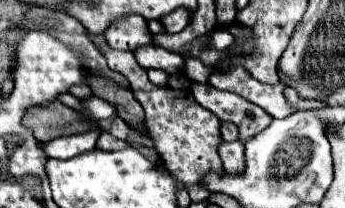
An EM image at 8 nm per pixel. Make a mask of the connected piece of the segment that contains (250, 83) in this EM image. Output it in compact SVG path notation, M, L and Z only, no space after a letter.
M230 65L224 71L214 71L208 77L208 83L216 89L234 91L234 93L242 95L250 103L256 103L258 107L262 107L272 119L288 117L298 111L294 105L290 105L286 101L284 83L276 83L276 85L260 83L254 77L250 77L250 73L242 65Z

